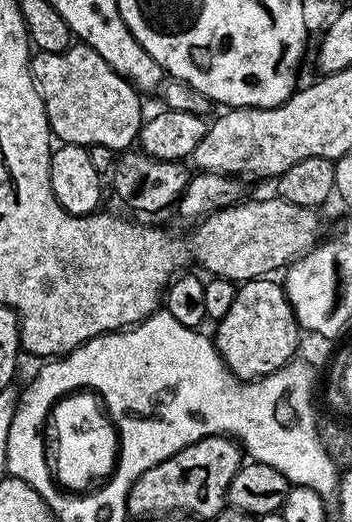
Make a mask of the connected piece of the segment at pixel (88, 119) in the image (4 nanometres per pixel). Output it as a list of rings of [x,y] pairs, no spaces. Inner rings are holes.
[[[73,44],[68,50],[62,52],[39,52],[32,57],[30,63],[31,74],[35,78],[35,86],[39,90],[41,100],[45,104],[45,112],[47,113],[47,119],[51,125],[51,133],[60,143],[70,144],[72,146],[104,146],[110,150],[116,152],[122,152],[124,150],[130,150],[136,145],[139,129],[142,128],[145,121],[145,113],[143,114],[143,106],[139,103],[141,98],[140,91],[136,90],[126,78],[122,78],[105,59],[99,55],[92,46],[86,44]]]

